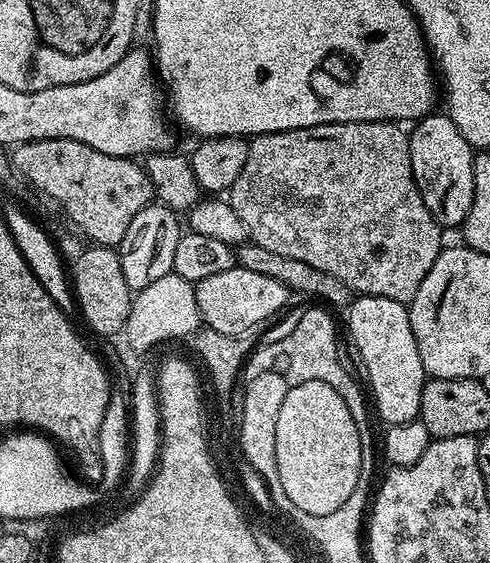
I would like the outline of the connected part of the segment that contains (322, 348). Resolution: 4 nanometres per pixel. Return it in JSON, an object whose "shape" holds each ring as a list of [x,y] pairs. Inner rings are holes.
{"shape":[[[311,305],[311,308],[296,321],[295,328],[288,335],[281,336],[276,343],[265,344],[264,342],[256,346],[245,364],[245,371],[248,376],[257,373],[277,373],[283,375],[289,385],[305,381],[325,381],[325,385],[333,385],[333,389],[341,393],[345,405],[349,405],[349,413],[353,413],[357,433],[361,437],[361,473],[363,479],[367,479],[367,471],[374,475],[377,471],[375,462],[377,439],[371,436],[372,416],[369,414],[369,403],[365,398],[364,388],[361,383],[361,388],[359,388],[358,381],[347,372],[346,365],[339,360],[339,339],[335,336],[335,323],[331,320],[330,313],[332,314],[330,310],[322,306]],[[363,395],[365,400],[363,400]],[[367,411],[369,416],[367,416]]]}

